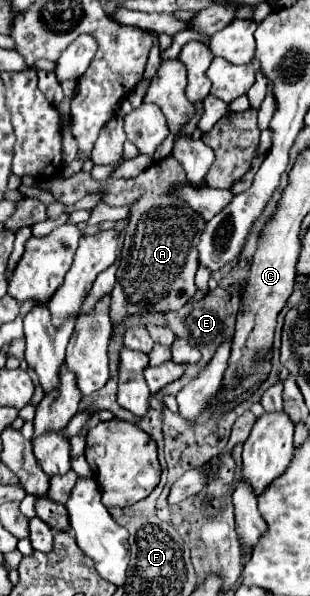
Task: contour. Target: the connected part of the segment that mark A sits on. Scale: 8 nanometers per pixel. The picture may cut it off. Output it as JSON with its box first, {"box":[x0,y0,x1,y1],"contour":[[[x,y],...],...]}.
{"box":[38,156,206,324],"contour":[[[168,156],[160,162],[154,162],[148,170],[128,180],[108,178],[98,182],[90,176],[90,172],[80,170],[70,178],[52,176],[42,180],[38,186],[52,192],[54,198],[66,206],[74,206],[86,194],[98,190],[106,192],[100,203],[115,207],[130,206],[124,248],[112,290],[112,324],[120,324],[126,314],[136,314],[138,310],[180,310],[196,294],[194,276],[198,268],[198,242],[202,230],[206,228],[206,220],[174,194],[178,186],[192,186],[176,158]]]}

